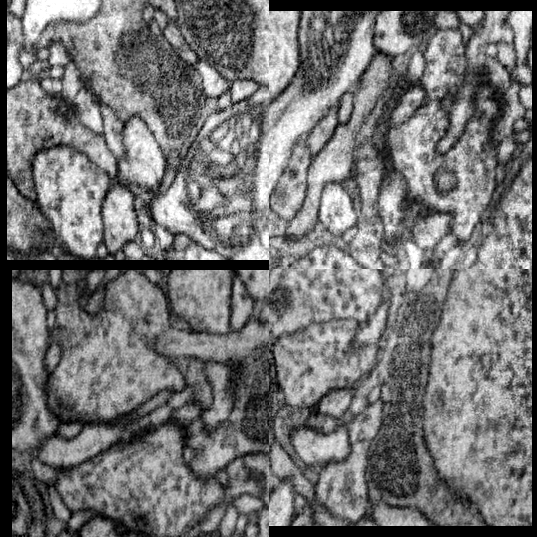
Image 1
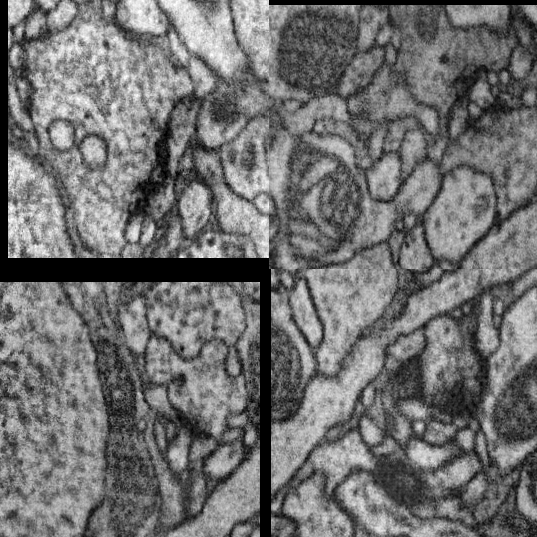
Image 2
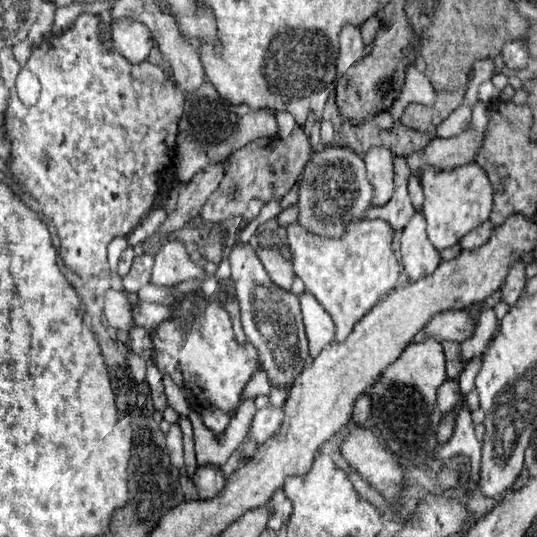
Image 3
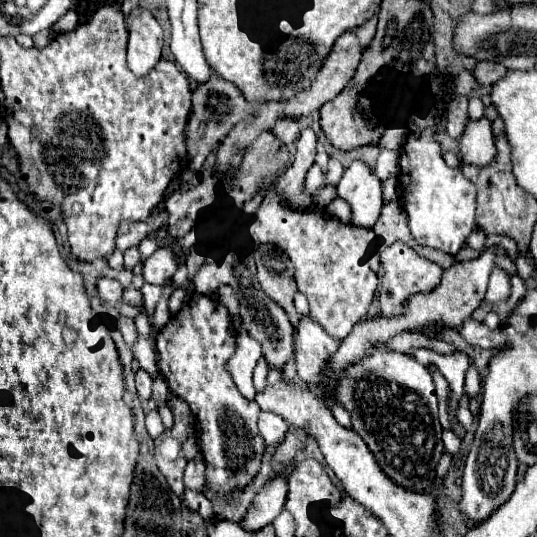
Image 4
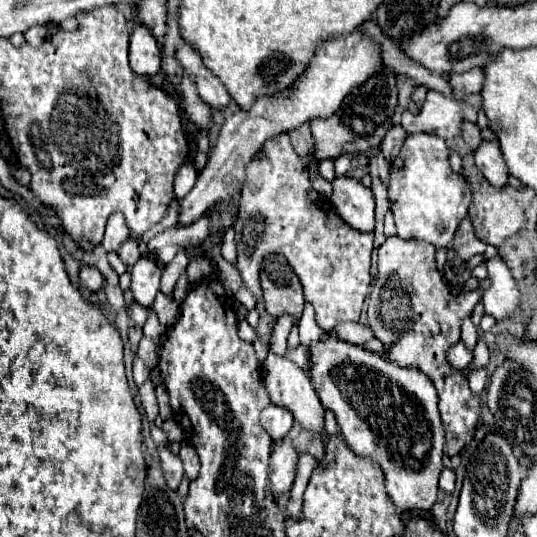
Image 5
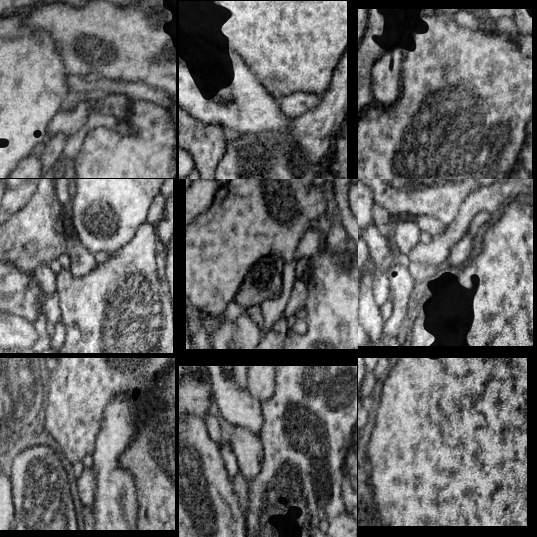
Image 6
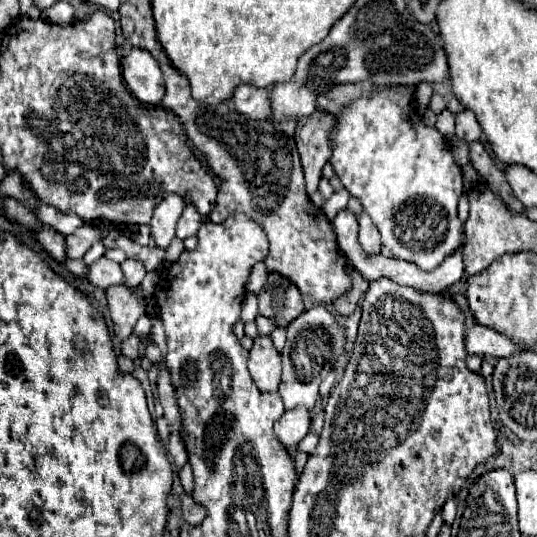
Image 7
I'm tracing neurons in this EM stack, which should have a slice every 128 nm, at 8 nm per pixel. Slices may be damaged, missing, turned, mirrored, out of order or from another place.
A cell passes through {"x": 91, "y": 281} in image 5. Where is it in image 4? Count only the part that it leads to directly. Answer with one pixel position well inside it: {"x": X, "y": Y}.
{"x": 111, "y": 291}

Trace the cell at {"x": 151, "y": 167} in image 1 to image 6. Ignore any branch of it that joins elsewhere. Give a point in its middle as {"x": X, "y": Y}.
{"x": 196, "y": 197}

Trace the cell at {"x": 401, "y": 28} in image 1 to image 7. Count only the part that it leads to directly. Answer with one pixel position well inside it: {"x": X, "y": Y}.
{"x": 142, "y": 74}

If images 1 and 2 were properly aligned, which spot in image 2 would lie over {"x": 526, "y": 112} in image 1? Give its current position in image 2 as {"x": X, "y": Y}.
{"x": 13, "y": 90}

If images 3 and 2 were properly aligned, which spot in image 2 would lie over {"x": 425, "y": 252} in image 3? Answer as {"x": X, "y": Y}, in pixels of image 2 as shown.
{"x": 418, "y": 265}

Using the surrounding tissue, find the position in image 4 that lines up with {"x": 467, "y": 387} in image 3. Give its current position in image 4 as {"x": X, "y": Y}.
{"x": 460, "y": 396}

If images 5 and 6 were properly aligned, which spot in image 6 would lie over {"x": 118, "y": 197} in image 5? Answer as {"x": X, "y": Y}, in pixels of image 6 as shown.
{"x": 413, "y": 184}

